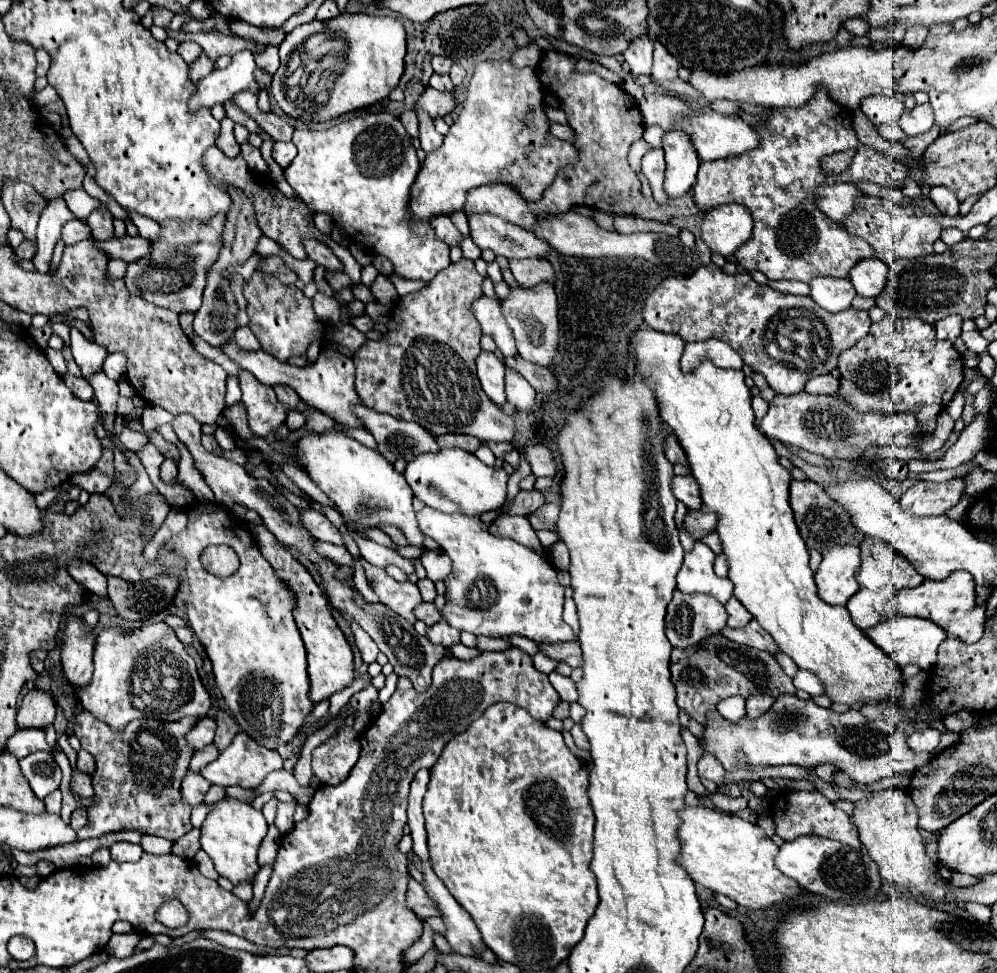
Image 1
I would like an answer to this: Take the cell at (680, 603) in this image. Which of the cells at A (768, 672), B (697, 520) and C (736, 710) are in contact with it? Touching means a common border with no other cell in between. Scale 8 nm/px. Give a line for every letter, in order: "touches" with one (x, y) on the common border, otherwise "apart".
A: touches (699, 643)
B: apart
C: apart

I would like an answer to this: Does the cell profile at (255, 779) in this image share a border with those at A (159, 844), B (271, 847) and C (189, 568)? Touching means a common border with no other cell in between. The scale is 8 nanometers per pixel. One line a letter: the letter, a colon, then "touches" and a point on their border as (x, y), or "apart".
A: apart
B: apart
C: touches (256, 741)

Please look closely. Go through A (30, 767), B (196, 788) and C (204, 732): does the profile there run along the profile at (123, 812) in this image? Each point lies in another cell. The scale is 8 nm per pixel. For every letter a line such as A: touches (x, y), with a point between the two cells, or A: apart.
A: apart
B: touches (182, 798)
C: touches (188, 732)

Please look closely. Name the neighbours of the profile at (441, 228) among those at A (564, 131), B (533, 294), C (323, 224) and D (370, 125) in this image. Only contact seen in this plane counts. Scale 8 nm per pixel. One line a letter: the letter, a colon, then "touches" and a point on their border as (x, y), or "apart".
A: apart
B: apart
C: apart
D: touches (437, 237)

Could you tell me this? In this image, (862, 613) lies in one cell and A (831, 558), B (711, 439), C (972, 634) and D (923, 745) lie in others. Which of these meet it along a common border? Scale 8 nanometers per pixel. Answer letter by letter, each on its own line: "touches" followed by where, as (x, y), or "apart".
A: touches (855, 577)
B: touches (852, 620)
C: touches (900, 590)
D: apart

